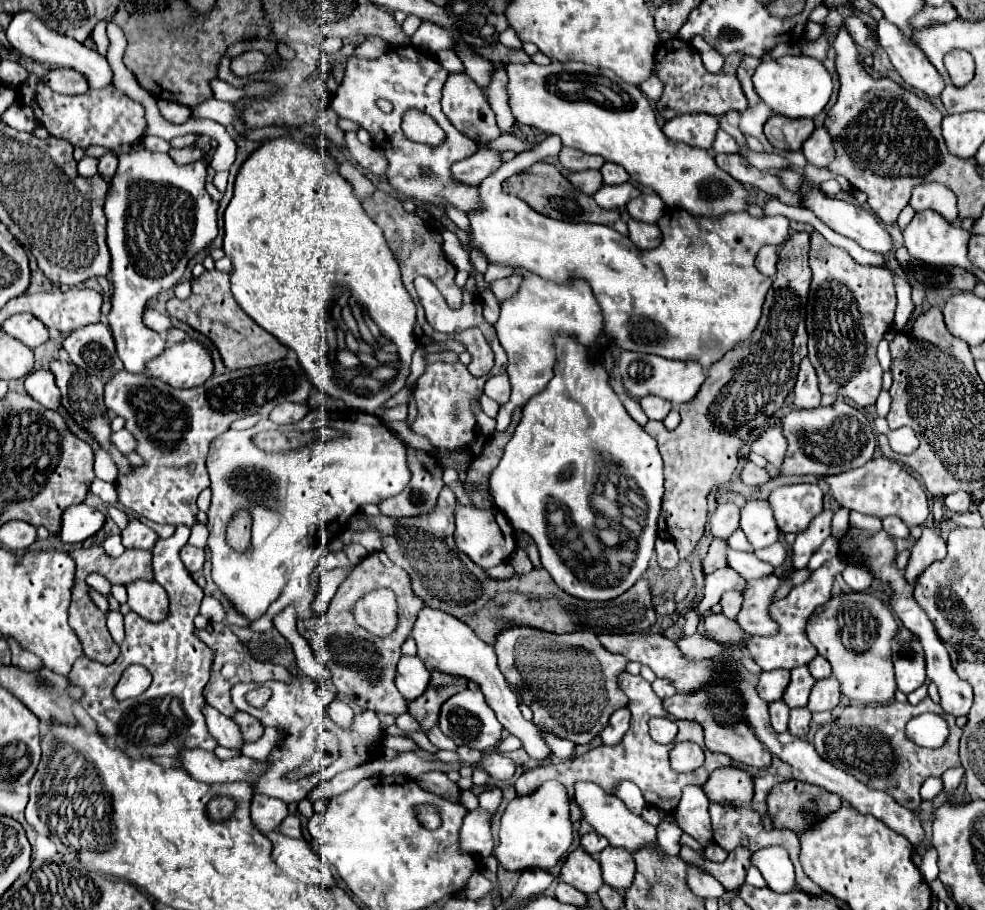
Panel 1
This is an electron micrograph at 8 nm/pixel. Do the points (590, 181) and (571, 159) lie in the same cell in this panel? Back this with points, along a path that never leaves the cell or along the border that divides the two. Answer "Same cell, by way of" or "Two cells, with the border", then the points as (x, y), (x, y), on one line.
Two cells, with the border (567, 172), (580, 172), (588, 169), (600, 170)

